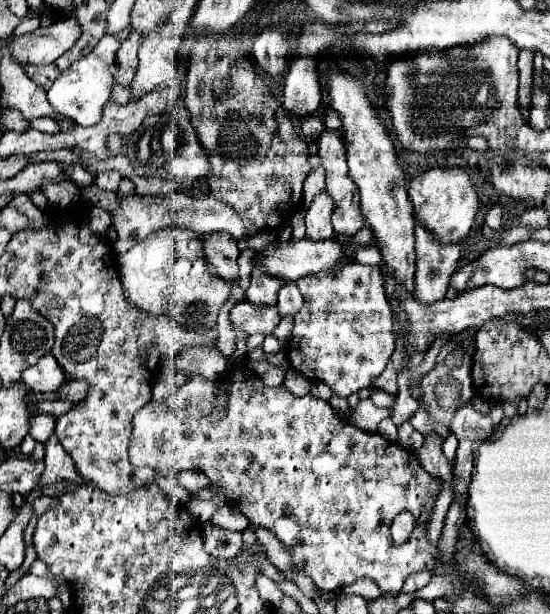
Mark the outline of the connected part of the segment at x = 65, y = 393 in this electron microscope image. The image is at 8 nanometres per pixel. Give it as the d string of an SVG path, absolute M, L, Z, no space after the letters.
M73 380L63 385L56 394L59 400L77 402L86 396L86 390L88 390L88 384L85 380Z

